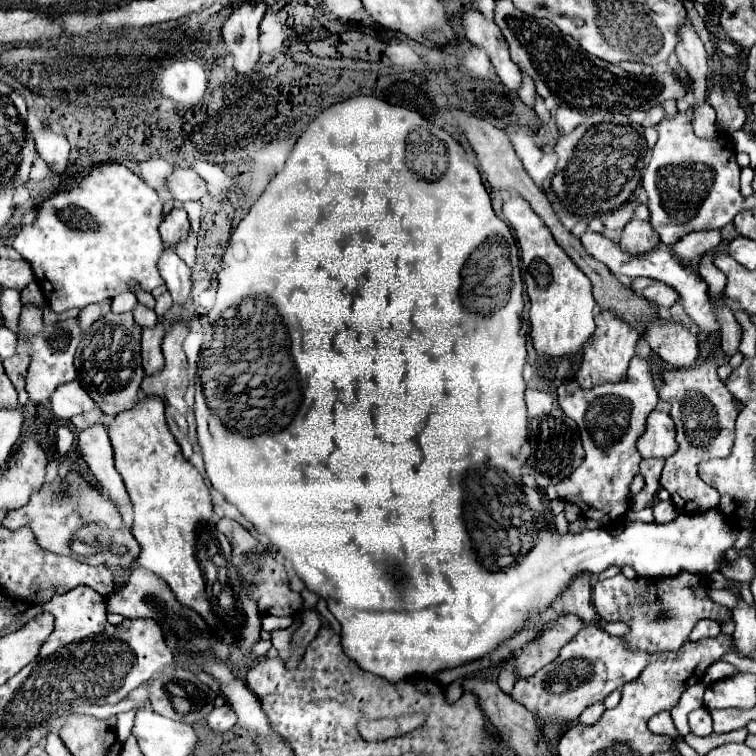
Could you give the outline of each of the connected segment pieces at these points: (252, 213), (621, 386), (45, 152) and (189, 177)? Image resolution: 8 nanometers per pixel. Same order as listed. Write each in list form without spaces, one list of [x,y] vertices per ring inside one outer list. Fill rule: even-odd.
[[[358,95],[352,99],[346,99],[342,103],[336,103],[332,107],[328,107],[326,111],[322,111],[310,125],[308,129],[302,133],[302,137],[296,141],[284,169],[270,181],[270,185],[266,187],[266,191],[258,197],[258,201],[250,207],[250,211],[246,213],[246,217],[238,223],[238,227],[234,229],[226,255],[222,259],[222,269],[218,273],[218,291],[216,291],[216,305],[210,311],[210,315],[220,315],[220,311],[224,311],[224,307],[236,307],[236,303],[244,303],[244,299],[264,299],[264,303],[268,303],[268,311],[272,311],[272,315],[276,315],[276,323],[284,323],[284,331],[288,331],[288,355],[292,355],[292,363],[296,363],[296,379],[300,379],[300,411],[296,411],[296,419],[292,419],[292,423],[288,423],[288,427],[284,427],[284,431],[276,431],[276,435],[244,435],[244,431],[236,431],[236,427],[232,427],[232,423],[220,423],[220,419],[216,419],[216,415],[208,413],[208,411],[216,411],[216,407],[212,407],[212,403],[194,403],[194,415],[196,415],[196,429],[198,429],[198,443],[202,447],[204,453],[204,463],[206,463],[206,475],[212,483],[212,487],[216,491],[220,491],[226,501],[230,501],[232,505],[238,507],[238,511],[246,517],[246,521],[250,521],[254,525],[254,529],[260,535],[266,535],[270,539],[270,543],[278,549],[278,553],[284,555],[284,559],[292,561],[292,567],[296,571],[296,575],[304,581],[306,589],[316,593],[318,597],[326,599],[327,606],[338,619],[340,623],[340,639],[342,639],[342,647],[344,653],[358,663],[360,669],[372,671],[388,681],[402,681],[408,675],[428,675],[432,677],[438,671],[444,669],[452,669],[476,659],[482,659],[484,655],[492,653],[504,639],[510,639],[512,635],[516,635],[522,627],[524,621],[530,617],[530,613],[540,613],[544,611],[548,605],[552,605],[564,591],[566,587],[572,583],[572,579],[580,577],[582,573],[592,573],[598,575],[604,569],[608,569],[610,565],[616,567],[624,567],[630,565],[636,569],[636,573],[640,577],[672,577],[678,575],[680,571],[690,571],[690,573],[714,573],[720,569],[720,561],[724,559],[724,551],[728,547],[734,545],[736,541],[736,531],[726,523],[726,517],[720,515],[718,509],[706,511],[706,513],[698,513],[698,515],[678,515],[674,521],[670,523],[642,523],[642,521],[634,521],[628,523],[624,527],[624,531],[620,535],[610,535],[604,529],[584,529],[580,533],[568,533],[568,535],[560,535],[558,531],[550,529],[550,521],[546,517],[546,507],[542,501],[542,495],[536,493],[536,503],[528,503],[528,493],[524,491],[524,487],[520,487],[520,469],[526,463],[526,457],[520,455],[520,447],[528,441],[528,419],[526,419],[526,403],[524,403],[524,389],[526,383],[522,379],[522,367],[526,363],[526,349],[524,349],[524,337],[522,337],[522,277],[520,277],[520,257],[518,257],[518,247],[516,241],[512,237],[512,231],[508,229],[508,225],[496,217],[496,213],[492,211],[490,205],[490,197],[486,187],[482,185],[480,173],[478,169],[468,161],[464,149],[460,143],[456,143],[446,131],[434,127],[432,123],[428,123],[424,117],[420,117],[416,111],[410,111],[406,107],[398,107],[398,105],[390,105],[382,99],[370,97],[370,95]]]
[[[634,357],[622,383],[602,383],[590,391],[582,391],[574,379],[562,381],[556,389],[558,403],[562,411],[578,423],[582,445],[586,451],[584,463],[564,481],[550,485],[546,497],[576,503],[586,515],[586,519],[600,519],[604,527],[618,523],[628,511],[630,483],[638,475],[638,465],[642,461],[636,439],[644,431],[648,413],[658,403],[658,391],[652,379],[650,363],[642,357]]]
[[[40,131],[34,133],[34,141],[36,141],[38,155],[46,161],[50,171],[54,175],[62,175],[68,167],[68,153],[70,153],[70,145],[66,137],[56,135],[52,131]]]
[[[178,167],[170,175],[168,189],[178,201],[202,201],[208,195],[204,179],[192,169],[182,169],[182,167]]]

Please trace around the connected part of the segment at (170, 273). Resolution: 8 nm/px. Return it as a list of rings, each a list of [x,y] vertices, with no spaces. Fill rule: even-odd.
[[[166,247],[158,261],[158,269],[162,279],[166,281],[174,305],[184,305],[190,299],[190,289],[192,289],[190,267],[176,255],[172,247]]]

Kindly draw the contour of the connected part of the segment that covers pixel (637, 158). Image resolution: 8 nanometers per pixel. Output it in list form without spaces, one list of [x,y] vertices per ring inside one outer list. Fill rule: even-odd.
[[[596,113],[586,117],[572,133],[562,135],[554,147],[558,155],[552,191],[568,213],[578,217],[596,217],[618,209],[630,201],[642,179],[642,163],[646,157],[646,139],[642,125],[632,123],[622,113]],[[618,163],[618,175],[616,175]]]

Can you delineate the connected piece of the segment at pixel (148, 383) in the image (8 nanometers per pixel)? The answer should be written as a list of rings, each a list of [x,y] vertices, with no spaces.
[[[174,323],[172,329],[166,333],[164,341],[162,341],[162,353],[164,353],[164,359],[166,359],[166,367],[162,373],[158,375],[152,375],[152,377],[146,377],[140,385],[140,389],[146,393],[146,395],[156,395],[164,401],[166,405],[166,421],[168,421],[168,427],[172,431],[172,435],[176,437],[178,445],[182,447],[182,453],[186,459],[192,457],[192,443],[188,439],[188,423],[186,423],[186,411],[188,411],[188,403],[184,401],[184,393],[188,389],[188,373],[186,373],[186,355],[182,351],[182,343],[188,335],[188,327],[182,325],[182,323]]]

